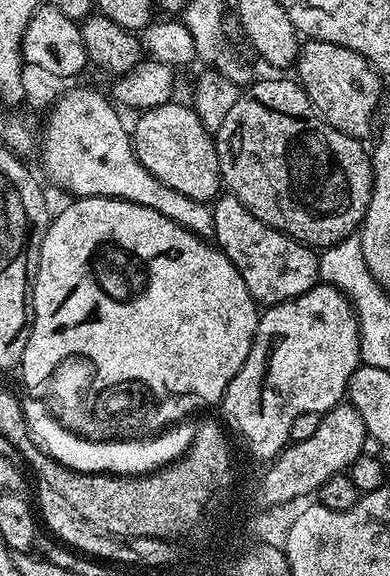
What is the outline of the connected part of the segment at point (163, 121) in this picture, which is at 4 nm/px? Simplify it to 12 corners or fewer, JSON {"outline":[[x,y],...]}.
{"outline":[[194,106],[146,108],[135,155],[193,201],[223,187],[212,132]]}

